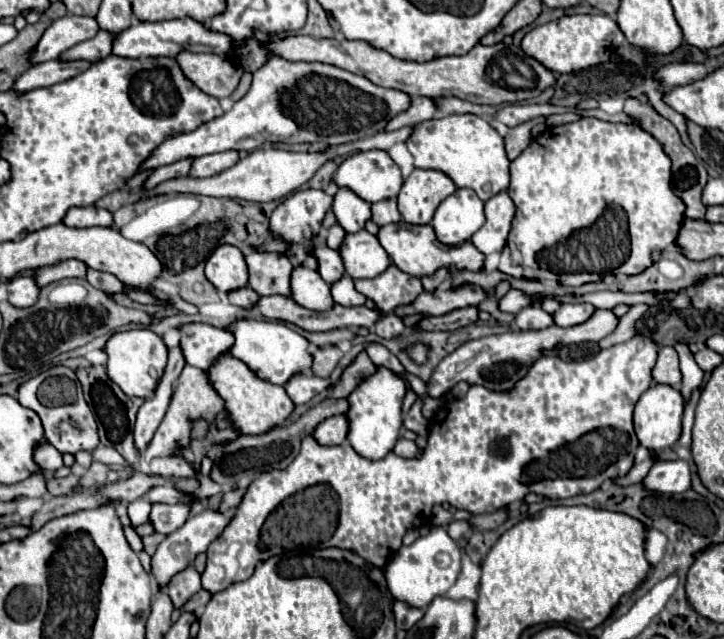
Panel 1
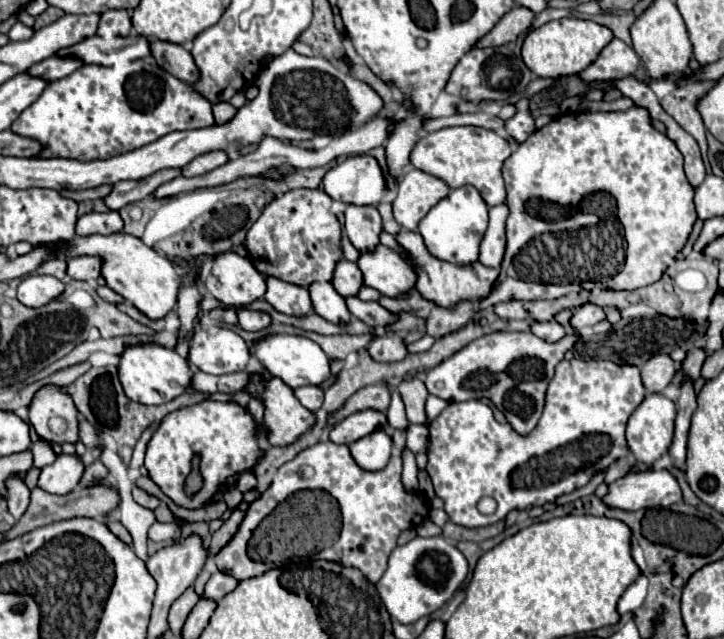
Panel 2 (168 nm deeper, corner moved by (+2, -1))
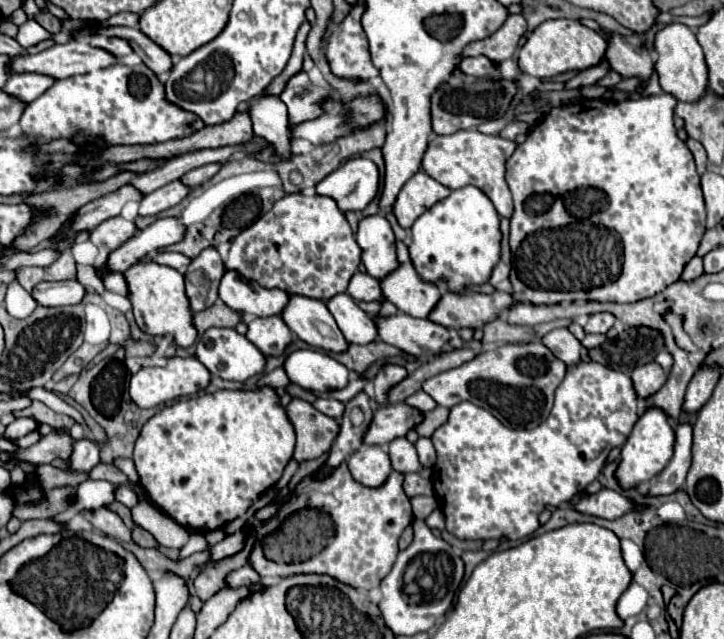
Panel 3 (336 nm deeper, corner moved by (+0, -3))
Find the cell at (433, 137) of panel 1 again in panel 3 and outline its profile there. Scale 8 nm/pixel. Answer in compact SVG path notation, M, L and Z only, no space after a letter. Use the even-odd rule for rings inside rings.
M459 130L449 136L435 136L435 140L429 142L425 154L423 154L423 170L447 186L449 190L457 190L463 186L475 186L481 192L487 194L487 198L493 202L497 212L505 218L511 218L513 214L513 202L511 192L505 182L505 162L515 152L515 142L505 140L501 136L489 136L479 130Z

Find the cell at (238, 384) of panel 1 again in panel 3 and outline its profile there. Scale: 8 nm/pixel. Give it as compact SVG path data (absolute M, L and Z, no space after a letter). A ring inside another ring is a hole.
M293 398L285 408L289 422L295 428L297 444L295 444L295 460L311 460L327 452L339 434L339 422L317 412L309 402L301 398Z

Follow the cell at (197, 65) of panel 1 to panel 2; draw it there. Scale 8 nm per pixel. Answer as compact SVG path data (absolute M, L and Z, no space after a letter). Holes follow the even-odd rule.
M149 40L151 44L151 56L157 60L157 64L171 72L175 78L183 82L195 82L199 76L199 70L191 58L191 52L187 52L183 46L163 42L163 40Z

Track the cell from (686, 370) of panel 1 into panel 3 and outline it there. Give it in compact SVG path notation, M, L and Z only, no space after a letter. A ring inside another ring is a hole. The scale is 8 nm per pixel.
M689 422L677 424L675 428L677 442L675 442L675 454L665 466L665 470L659 474L659 482L649 488L653 496L671 494L685 486L685 476L691 466L691 442L693 442L693 426Z

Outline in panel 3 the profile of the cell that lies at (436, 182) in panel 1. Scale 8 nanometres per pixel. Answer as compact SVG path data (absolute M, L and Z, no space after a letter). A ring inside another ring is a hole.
M419 170L415 176L407 180L407 184L401 188L395 204L393 214L397 216L397 222L401 228L411 228L413 222L429 210L433 204L449 196L449 188L433 180L429 174Z

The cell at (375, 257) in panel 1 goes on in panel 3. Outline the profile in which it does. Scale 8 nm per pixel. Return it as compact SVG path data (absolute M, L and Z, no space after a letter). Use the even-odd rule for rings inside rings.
M399 264L397 270L381 278L379 284L385 300L393 302L401 312L417 318L427 318L441 298L441 290L433 282L425 282L411 264Z

